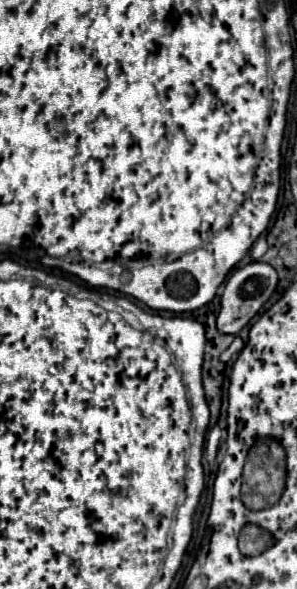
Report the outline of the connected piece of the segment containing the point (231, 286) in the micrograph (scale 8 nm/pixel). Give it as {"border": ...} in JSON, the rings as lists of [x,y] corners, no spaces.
{"border":[[[253,261],[245,267],[235,269],[233,275],[225,283],[225,291],[221,297],[221,313],[217,317],[217,329],[221,333],[229,333],[229,335],[239,333],[261,311],[261,307],[269,301],[269,297],[277,289],[277,281],[279,281],[277,271],[269,263]]]}

